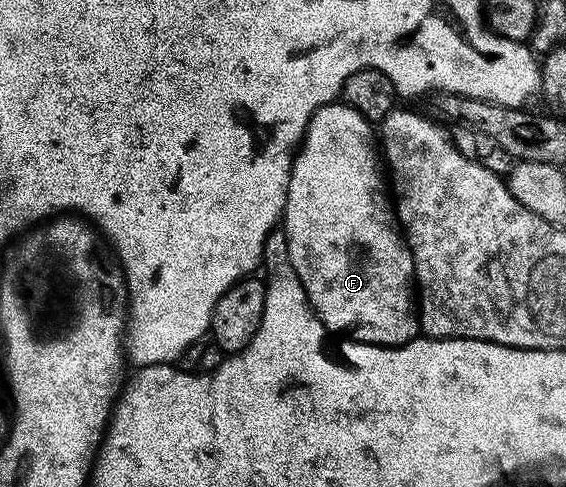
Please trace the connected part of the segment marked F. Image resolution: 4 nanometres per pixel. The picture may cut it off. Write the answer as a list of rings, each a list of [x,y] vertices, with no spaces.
[[[344,103],[317,106],[293,159],[283,232],[289,252],[287,260],[307,295],[309,306],[330,334],[348,335],[368,345],[400,347],[418,336],[419,309],[415,304],[413,256],[395,228],[395,213],[386,193],[386,182],[385,185],[381,182],[380,168],[375,129],[370,121]]]

